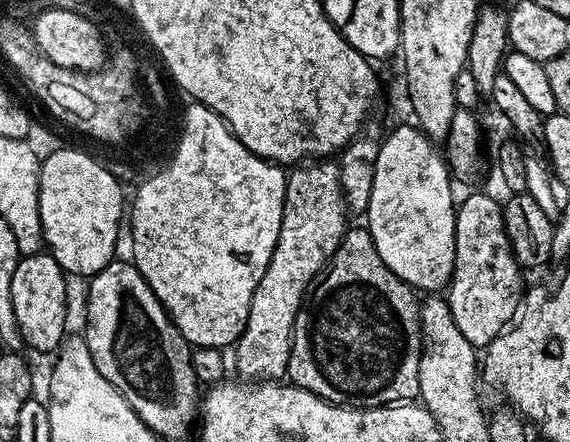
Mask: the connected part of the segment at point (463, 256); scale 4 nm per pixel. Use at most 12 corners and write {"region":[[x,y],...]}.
{"region":[[501,202],[455,211],[445,297],[471,346],[516,321],[525,293]]}

